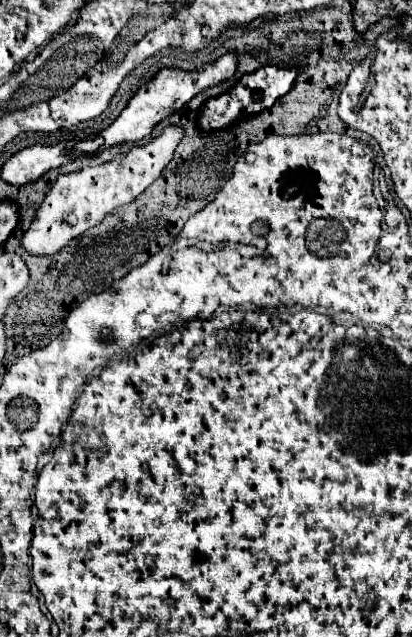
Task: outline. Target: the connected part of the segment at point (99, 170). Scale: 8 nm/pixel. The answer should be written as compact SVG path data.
M167 125L163 133L143 147L133 147L127 153L113 157L95 167L85 167L67 175L59 175L51 191L43 199L31 227L23 233L21 245L35 255L51 255L65 247L71 239L83 235L87 229L95 227L113 209L133 201L141 195L163 171L163 167L173 159L175 147L185 135L183 125Z

